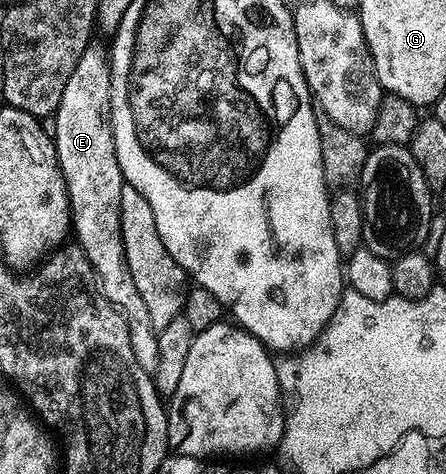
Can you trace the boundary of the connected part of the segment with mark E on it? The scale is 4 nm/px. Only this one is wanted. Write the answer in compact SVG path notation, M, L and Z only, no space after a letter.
M96 39L89 40L88 49L78 59L78 67L74 67L74 75L66 83L66 91L62 91L62 99L58 103L54 114L56 121L56 133L54 129L54 140L56 143L56 157L60 160L60 170L64 176L64 182L68 188L68 208L70 217L80 217L80 213L88 213L88 221L84 221L84 229L88 229L88 241L84 241L79 246L81 248L88 245L85 255L92 253L93 267L100 265L97 276L101 273L124 273L128 268L126 259L120 256L124 250L122 243L122 231L116 233L120 228L120 220L116 214L120 212L122 203L122 187L125 179L122 175L122 167L118 167L118 155L114 147L114 135L112 134L112 62L110 60L109 50Z

